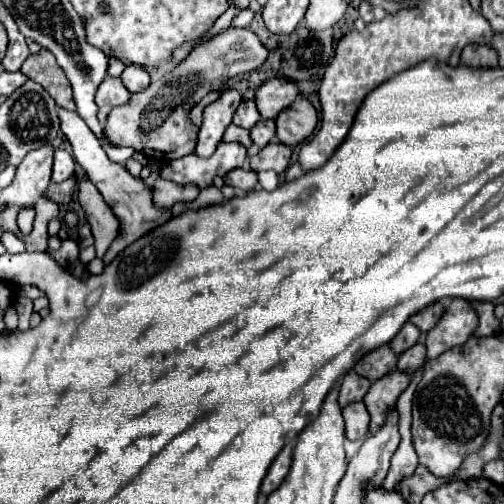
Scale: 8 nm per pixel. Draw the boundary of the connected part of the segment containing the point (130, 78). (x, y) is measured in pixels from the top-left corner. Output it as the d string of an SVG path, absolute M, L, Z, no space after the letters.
M127 66L121 74L121 80L129 92L141 92L149 86L149 74L141 66Z

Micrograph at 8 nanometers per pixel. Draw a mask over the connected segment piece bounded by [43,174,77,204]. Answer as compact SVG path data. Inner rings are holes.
M73 174L71 178L67 178L67 180L61 182L61 184L51 182L49 188L43 192L43 196L47 196L49 200L53 200L53 202L57 202L57 204L69 204L71 198L73 198L75 186L77 186L77 178L75 178L75 174Z

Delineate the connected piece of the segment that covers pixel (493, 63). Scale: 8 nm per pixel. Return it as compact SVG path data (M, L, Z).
M467 46L461 64L469 68L497 68L497 52L491 46Z

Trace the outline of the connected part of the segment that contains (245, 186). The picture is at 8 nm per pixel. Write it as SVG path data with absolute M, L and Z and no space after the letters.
M249 168L231 170L223 180L225 180L225 184L229 184L241 192L253 192L257 188L257 172L249 170Z

